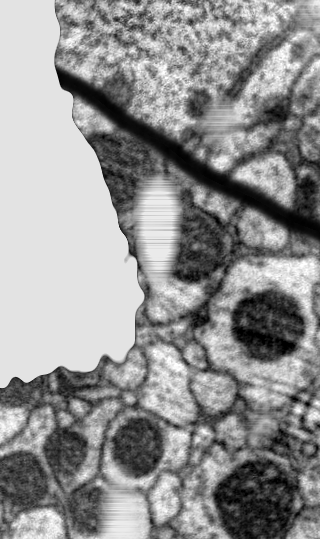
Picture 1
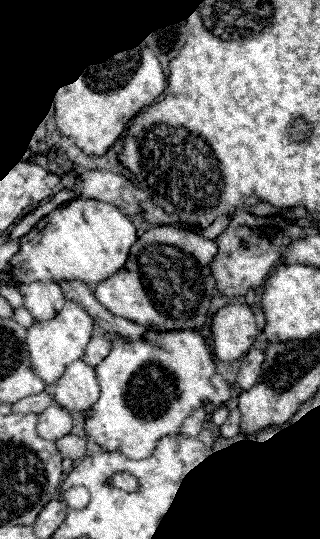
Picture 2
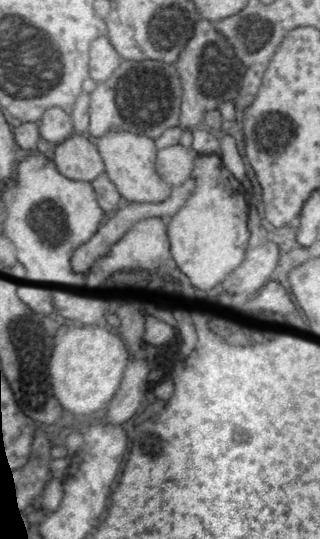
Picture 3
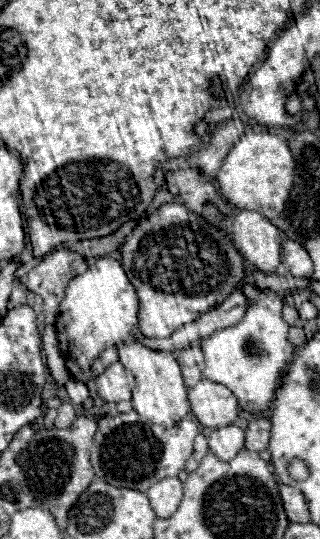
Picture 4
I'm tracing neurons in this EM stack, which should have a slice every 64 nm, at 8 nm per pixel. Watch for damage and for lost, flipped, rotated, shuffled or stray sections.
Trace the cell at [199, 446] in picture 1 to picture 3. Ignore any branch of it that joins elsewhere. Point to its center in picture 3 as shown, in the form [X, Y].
[80, 119]

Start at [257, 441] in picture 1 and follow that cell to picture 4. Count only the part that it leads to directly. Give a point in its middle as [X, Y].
[257, 438]

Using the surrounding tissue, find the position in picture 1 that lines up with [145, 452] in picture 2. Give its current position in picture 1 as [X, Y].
[316, 361]

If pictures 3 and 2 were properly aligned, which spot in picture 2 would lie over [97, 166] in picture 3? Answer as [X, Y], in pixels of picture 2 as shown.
[77, 369]

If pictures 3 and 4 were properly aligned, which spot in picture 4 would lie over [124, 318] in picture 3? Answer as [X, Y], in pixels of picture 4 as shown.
[218, 208]

